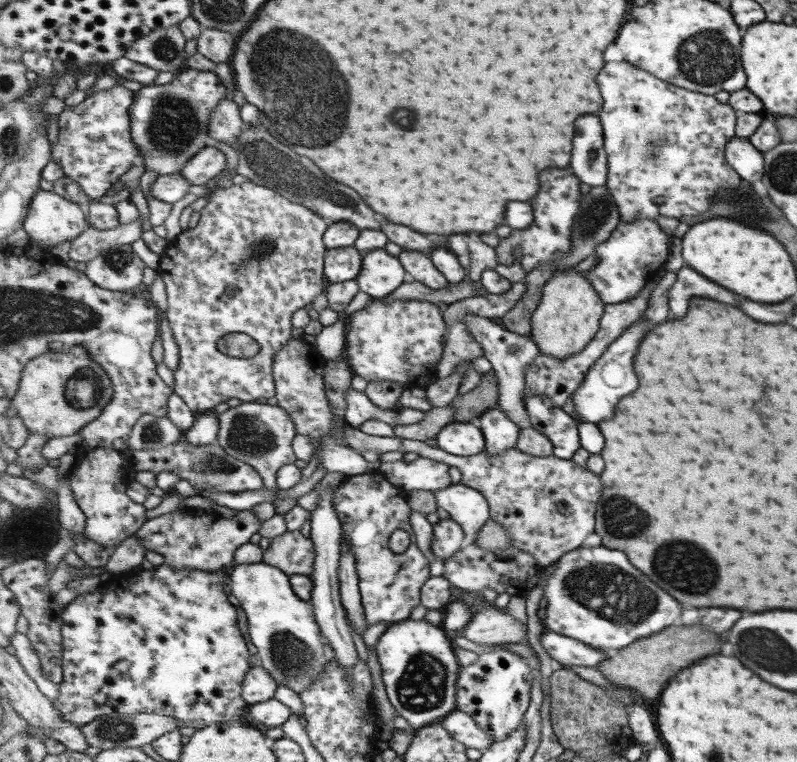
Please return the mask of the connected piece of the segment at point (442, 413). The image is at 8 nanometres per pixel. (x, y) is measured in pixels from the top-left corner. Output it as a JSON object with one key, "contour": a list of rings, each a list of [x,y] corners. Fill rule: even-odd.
{"contour":[[[444,406],[443,408],[433,407],[426,411],[426,417],[417,424],[396,425],[395,437],[425,441],[429,438],[437,438],[438,434],[445,428],[445,425],[455,422],[454,406]]]}

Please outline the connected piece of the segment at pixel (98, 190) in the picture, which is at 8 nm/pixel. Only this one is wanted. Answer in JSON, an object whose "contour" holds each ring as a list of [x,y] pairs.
{"contour":[[[114,85],[86,97],[76,106],[67,106],[60,114],[58,141],[52,148],[52,158],[91,199],[110,194],[113,184],[140,160],[132,137],[130,114],[135,101],[135,91]]]}

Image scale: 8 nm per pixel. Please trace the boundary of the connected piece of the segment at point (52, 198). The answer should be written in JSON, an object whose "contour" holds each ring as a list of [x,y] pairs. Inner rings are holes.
{"contour":[[[39,190],[29,206],[29,213],[27,214],[27,220],[25,220],[24,230],[30,237],[29,243],[39,245],[45,252],[47,247],[59,246],[62,242],[72,244],[75,239],[81,237],[81,234],[88,230],[88,220],[85,220],[86,215],[86,208],[69,201],[67,198],[61,197],[53,190]]]}

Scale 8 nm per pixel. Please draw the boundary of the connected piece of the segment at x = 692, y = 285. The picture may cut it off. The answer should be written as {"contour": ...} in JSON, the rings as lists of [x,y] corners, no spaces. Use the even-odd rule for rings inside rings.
{"contour":[[[685,266],[685,268],[681,268],[677,284],[671,290],[671,314],[677,318],[683,318],[689,310],[691,296],[709,296],[711,300],[719,300],[719,302],[725,302],[731,306],[739,306],[739,302],[741,302],[741,298],[735,292],[711,282],[703,274]]]}

